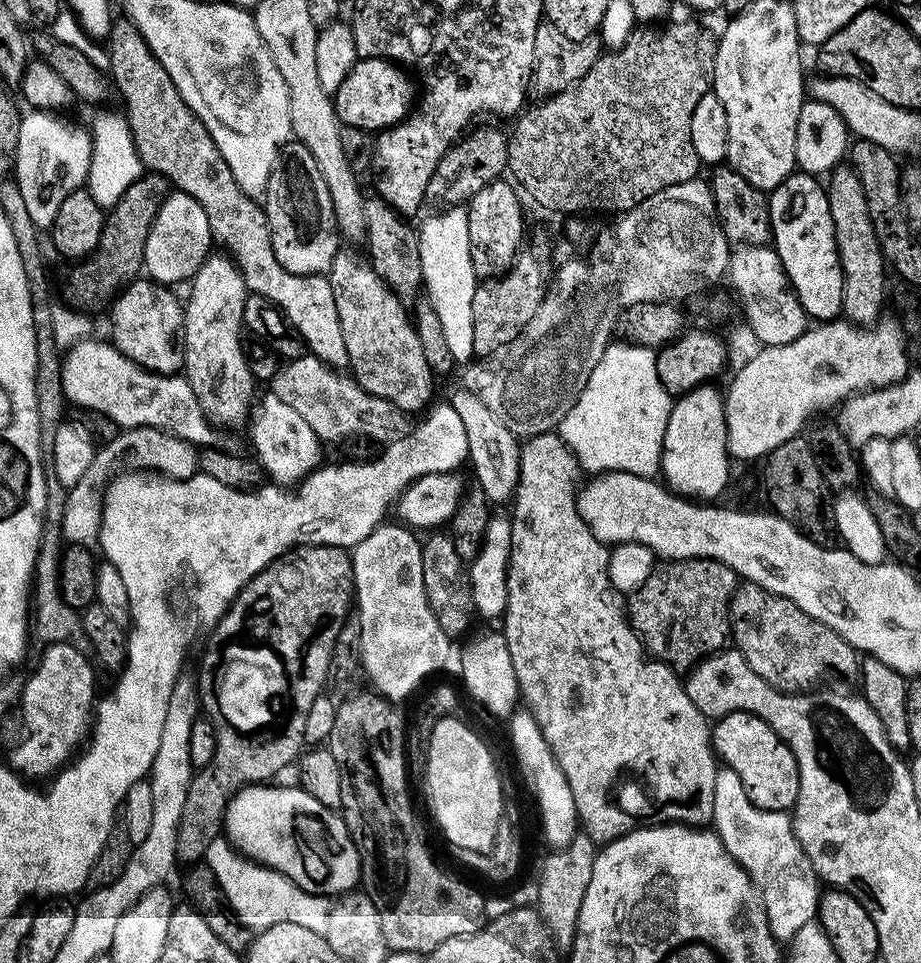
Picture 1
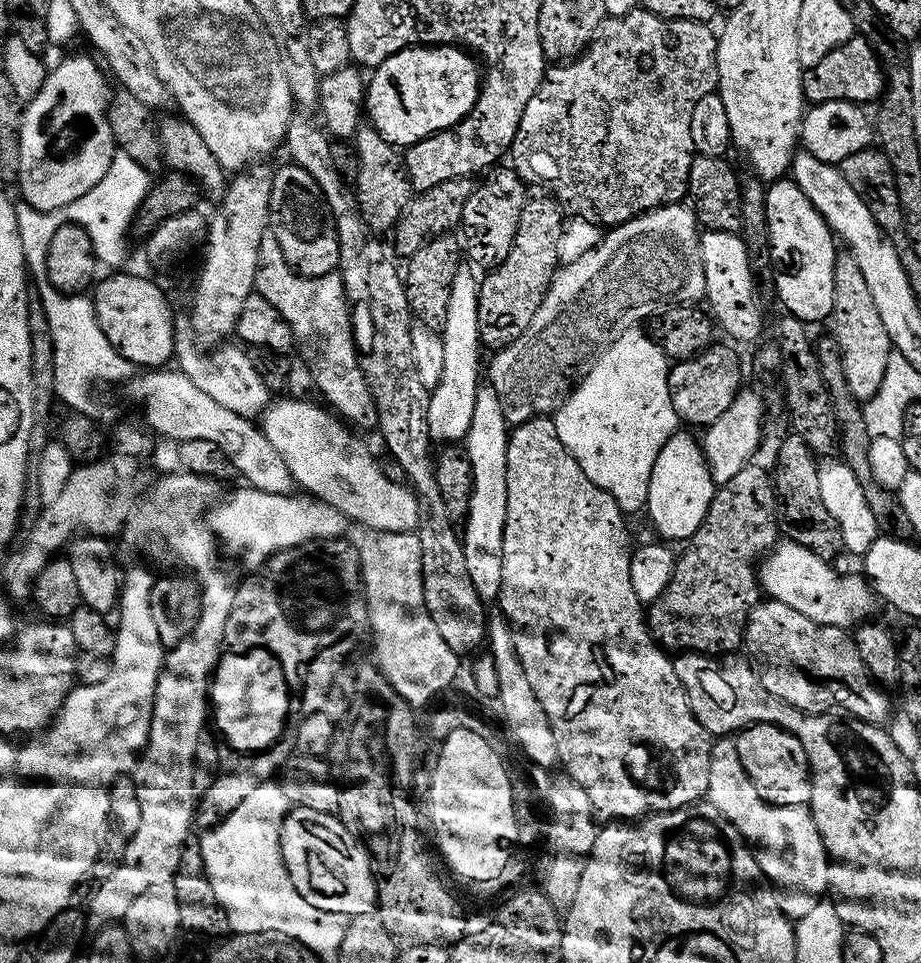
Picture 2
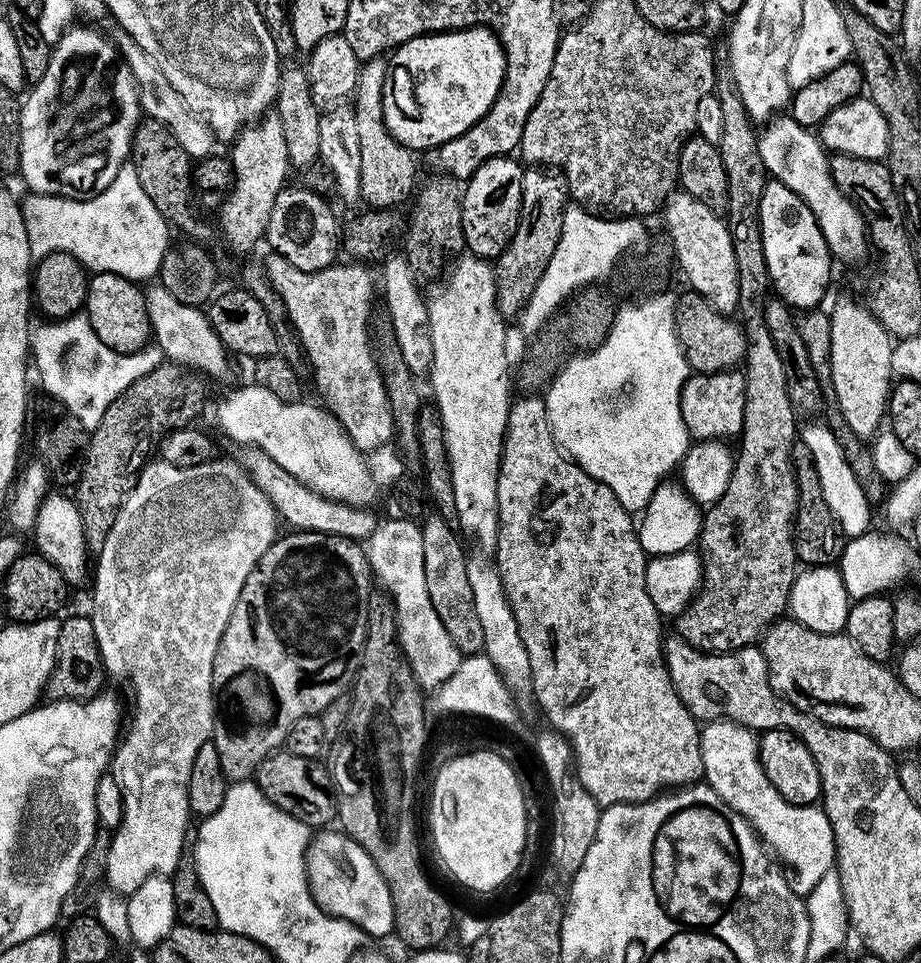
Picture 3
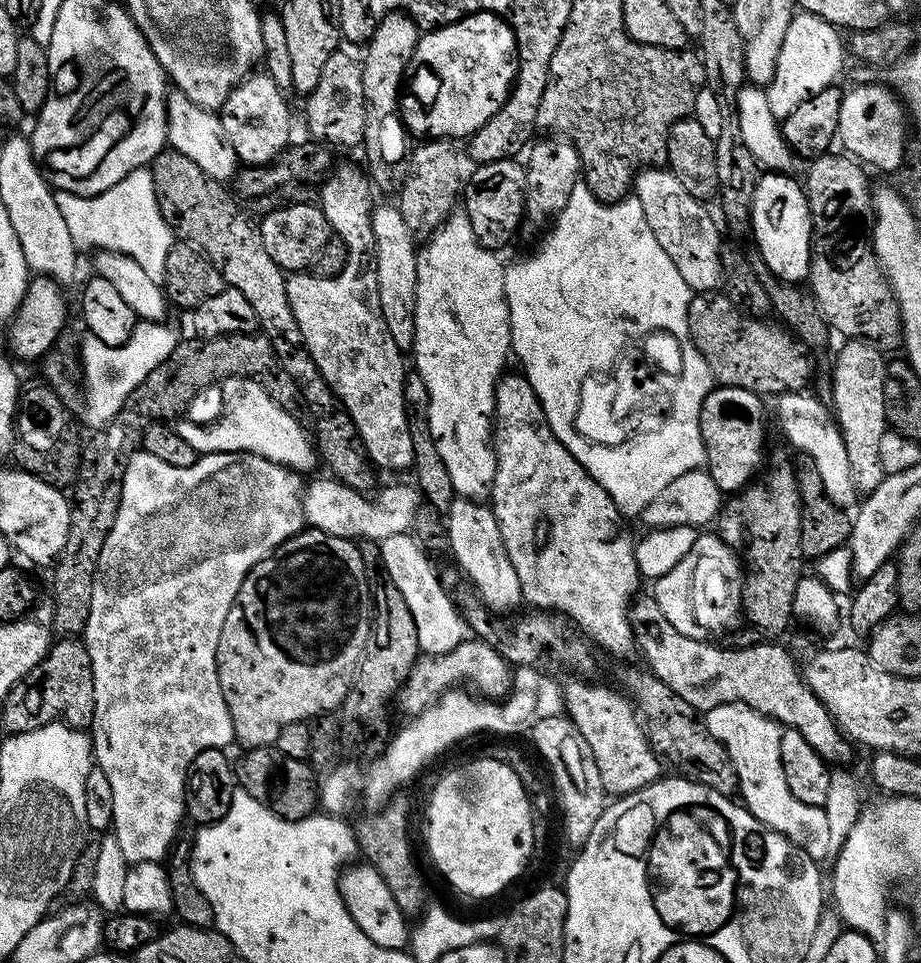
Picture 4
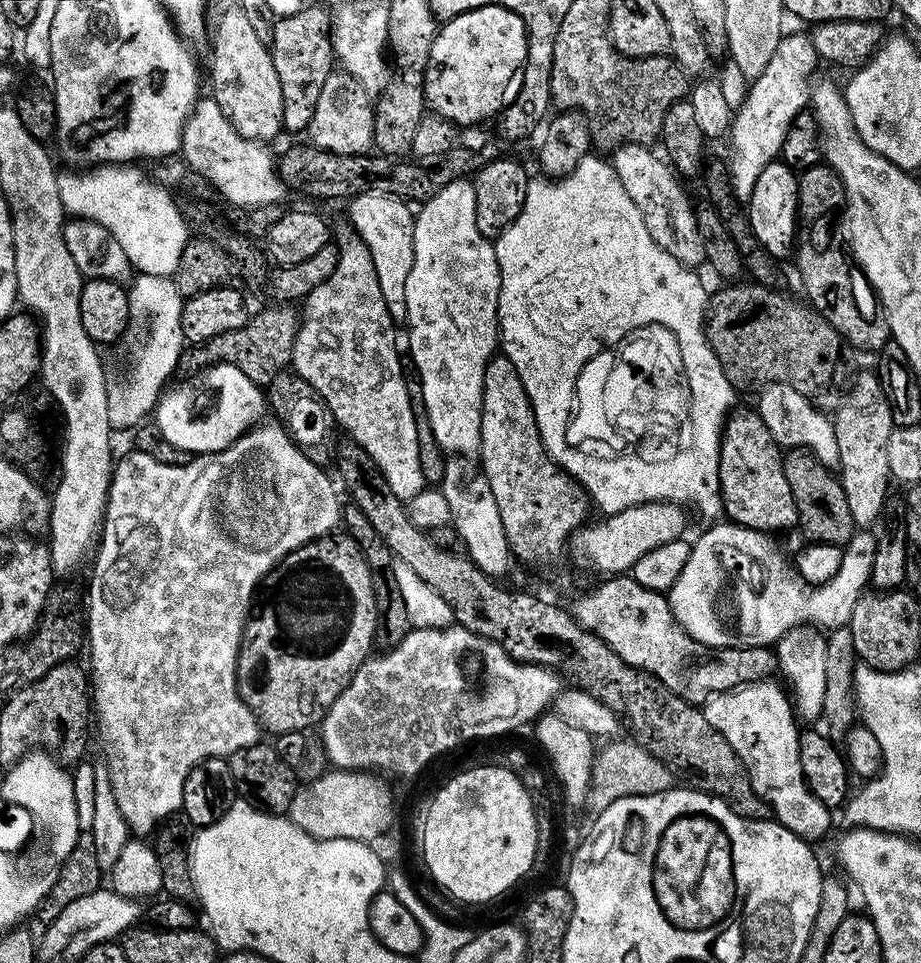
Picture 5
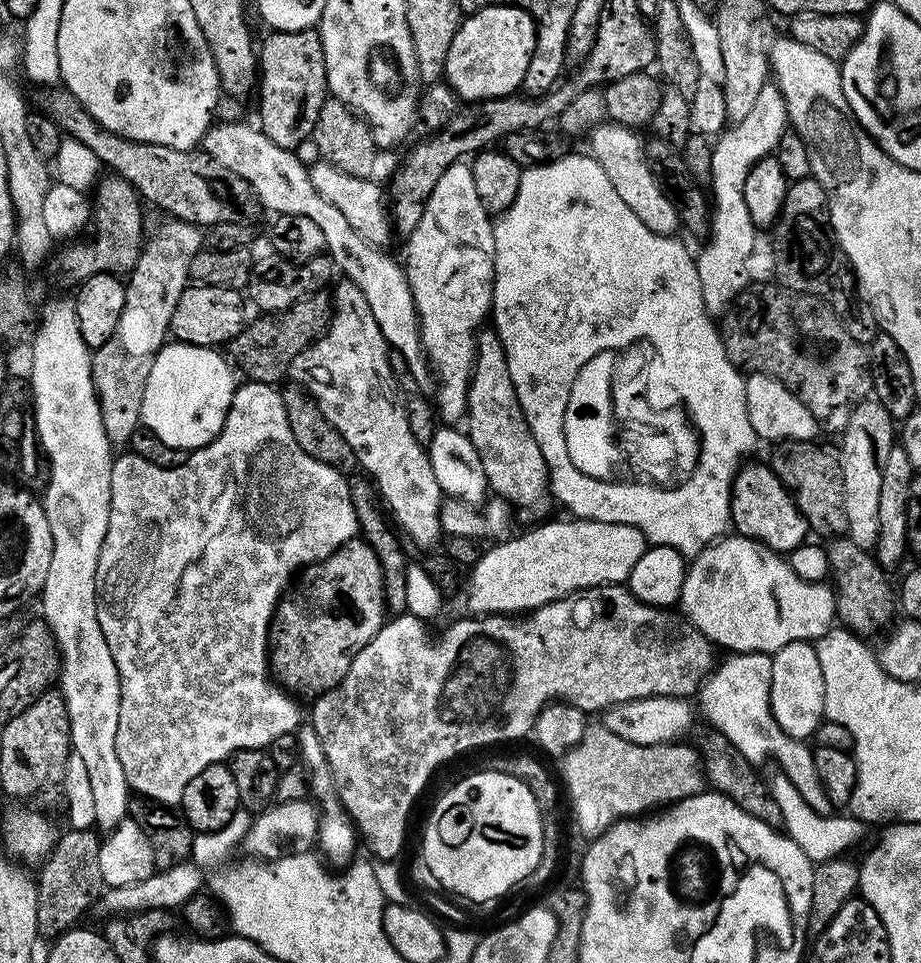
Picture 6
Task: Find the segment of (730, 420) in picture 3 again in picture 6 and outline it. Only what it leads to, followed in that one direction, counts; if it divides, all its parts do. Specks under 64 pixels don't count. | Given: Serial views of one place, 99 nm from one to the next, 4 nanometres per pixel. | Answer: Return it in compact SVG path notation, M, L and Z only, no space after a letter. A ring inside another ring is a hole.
M767 463L741 467L732 481L731 527L739 535L756 540L765 548L787 554L809 539L810 529L804 521L786 486Z

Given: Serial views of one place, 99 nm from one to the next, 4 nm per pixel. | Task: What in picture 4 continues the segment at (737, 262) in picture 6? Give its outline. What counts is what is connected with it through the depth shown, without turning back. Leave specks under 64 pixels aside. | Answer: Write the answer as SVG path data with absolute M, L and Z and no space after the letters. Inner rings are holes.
M797 11L790 26L786 26L786 38L782 38L782 50L774 66L774 74L766 85L770 110L778 118L789 116L801 102L806 102L806 98L818 94L818 90L833 87L837 83L836 75L844 68L844 56L846 57L846 40L841 29L812 12Z

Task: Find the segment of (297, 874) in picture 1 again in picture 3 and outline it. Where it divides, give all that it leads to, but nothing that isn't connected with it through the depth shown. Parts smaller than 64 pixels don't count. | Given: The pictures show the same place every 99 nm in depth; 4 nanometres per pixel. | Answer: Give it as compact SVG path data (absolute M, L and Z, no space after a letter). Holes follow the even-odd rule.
M320 830L308 841L308 852L304 856L306 862L306 874L308 875L308 888L312 891L312 897L316 899L319 908L329 912L332 916L340 916L348 920L361 930L366 930L369 937L392 936L396 927L394 918L394 902L390 898L390 890L370 854L362 850L358 842L354 842L351 836L345 836L343 831L328 832L332 830Z

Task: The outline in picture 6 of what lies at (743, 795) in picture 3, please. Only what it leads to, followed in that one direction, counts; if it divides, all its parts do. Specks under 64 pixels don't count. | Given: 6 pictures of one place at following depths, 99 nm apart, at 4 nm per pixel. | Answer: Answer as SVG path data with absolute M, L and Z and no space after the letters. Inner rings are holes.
M737 652L728 654L713 667L711 676L704 681L699 693L698 700L704 703L704 712L708 715L708 720L713 729L725 736L737 752L749 760L753 766L760 766L763 760L768 760L773 756L779 771L794 784L794 790L806 798L806 802L816 812L827 813L833 807L822 782L818 778L818 770L814 770L813 749L807 748L809 745L803 740L795 740L793 736L788 736L778 726L778 722L772 713L772 703L770 700L770 690L772 689L772 656L766 652Z

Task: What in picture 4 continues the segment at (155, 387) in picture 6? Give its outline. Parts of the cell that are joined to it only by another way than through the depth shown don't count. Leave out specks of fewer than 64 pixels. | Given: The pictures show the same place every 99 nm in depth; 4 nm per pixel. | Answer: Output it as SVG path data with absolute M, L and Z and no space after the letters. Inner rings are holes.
M231 376L223 381L224 409L213 424L180 424L175 430L198 454L205 452L252 452L284 468L307 474L318 464L318 449L309 429L299 424L293 413L288 412L270 394L266 394L259 379Z

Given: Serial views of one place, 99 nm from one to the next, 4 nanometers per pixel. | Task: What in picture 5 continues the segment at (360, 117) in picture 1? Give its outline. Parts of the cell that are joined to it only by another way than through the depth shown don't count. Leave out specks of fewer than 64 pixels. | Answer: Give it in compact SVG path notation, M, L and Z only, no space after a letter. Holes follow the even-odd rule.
M496 3L458 14L439 25L434 46L430 46L428 65L424 71L424 103L435 115L457 126L480 124L504 111L509 101L518 98L522 86L522 70L526 62L528 35L518 14Z

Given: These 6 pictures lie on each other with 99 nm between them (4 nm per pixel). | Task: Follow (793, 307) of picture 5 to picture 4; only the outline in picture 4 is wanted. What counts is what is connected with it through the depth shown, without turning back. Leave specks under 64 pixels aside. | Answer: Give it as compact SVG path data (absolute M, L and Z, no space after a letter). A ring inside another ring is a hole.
M720 290L696 292L688 307L688 333L706 366L710 366L713 381L717 385L738 386L757 394L764 392L802 392L809 387L814 375L814 360L811 360L810 349L784 326L777 323L767 324L764 318L748 315L741 305L736 304Z

